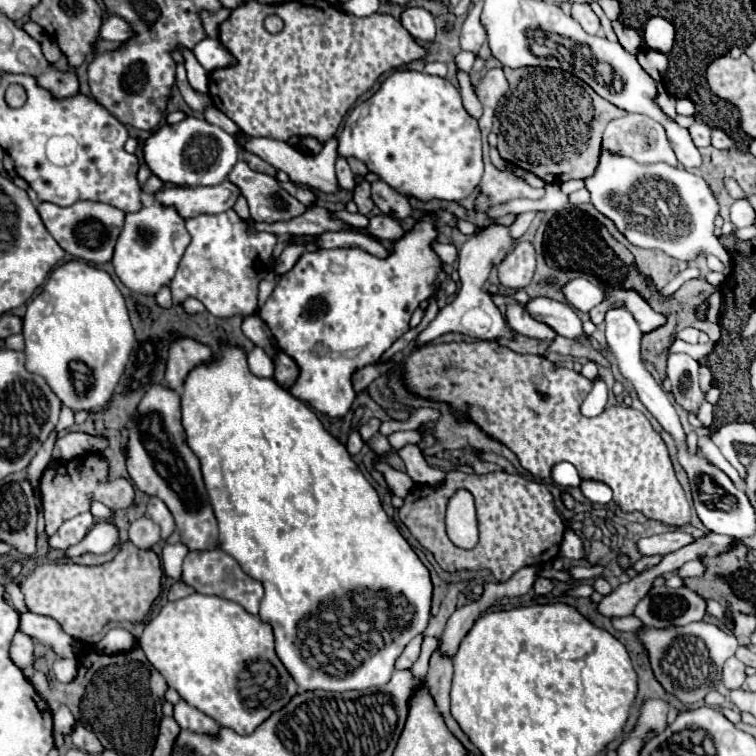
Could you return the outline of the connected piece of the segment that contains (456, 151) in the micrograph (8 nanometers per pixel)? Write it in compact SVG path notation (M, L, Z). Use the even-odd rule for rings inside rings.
M409 69L393 71L367 101L349 113L339 133L339 155L361 159L369 171L379 175L397 193L425 203L431 199L461 201L477 189L483 175L479 125L461 105L459 91L443 77Z

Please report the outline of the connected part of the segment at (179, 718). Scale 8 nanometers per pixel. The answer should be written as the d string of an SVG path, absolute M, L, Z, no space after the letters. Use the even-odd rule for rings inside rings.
M183 699L175 705L175 721L179 723L181 729L193 731L193 733L205 733L211 737L215 737L219 733L219 725L215 719L211 719L205 713L197 711L195 707L187 705Z

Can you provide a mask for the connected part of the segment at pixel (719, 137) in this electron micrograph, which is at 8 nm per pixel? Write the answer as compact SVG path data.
M713 129L713 147L719 151L729 151L729 149L735 149L735 143L729 135L725 135L725 131Z

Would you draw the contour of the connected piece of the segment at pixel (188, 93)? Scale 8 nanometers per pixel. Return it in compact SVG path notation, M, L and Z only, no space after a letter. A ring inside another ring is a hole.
M183 65L177 67L177 87L179 87L179 91L181 91L185 103L187 103L193 111L203 113L205 107L211 105L211 99L209 99L207 93L199 93L199 91L195 91L195 89L189 85L187 75L185 75L185 67L183 67Z

